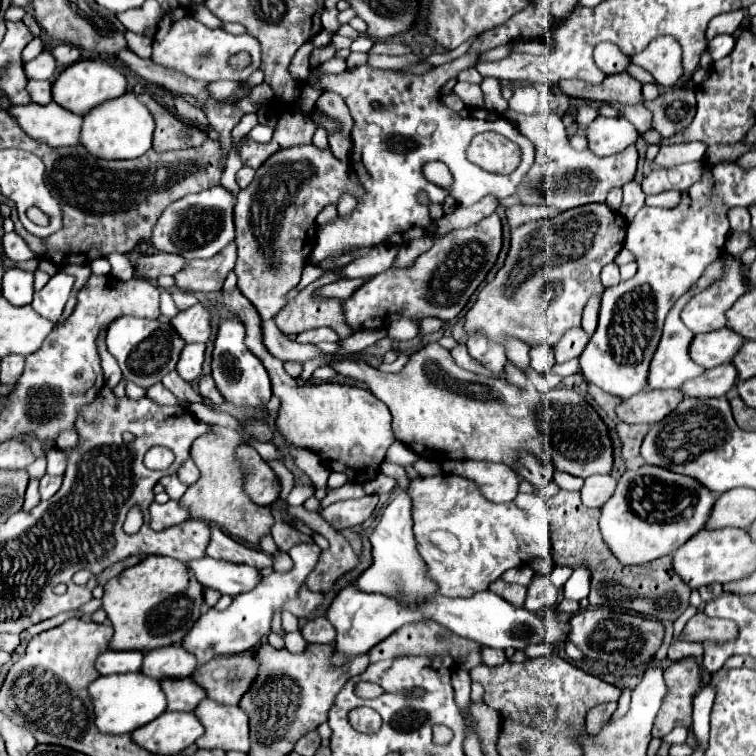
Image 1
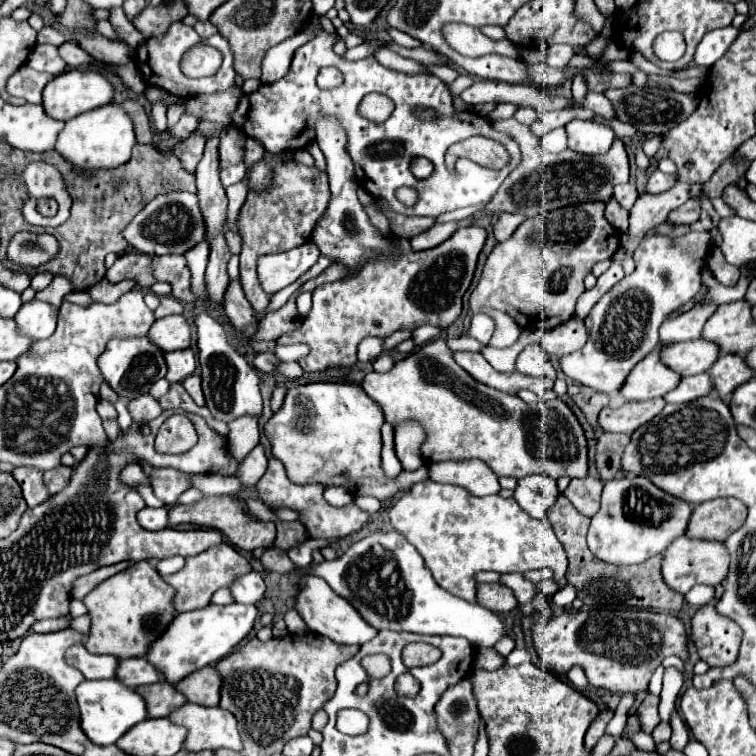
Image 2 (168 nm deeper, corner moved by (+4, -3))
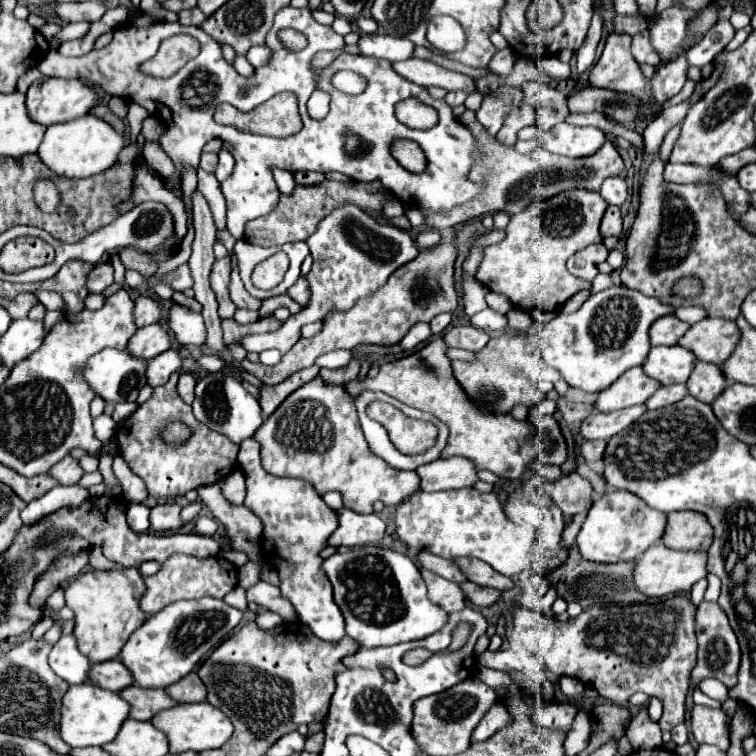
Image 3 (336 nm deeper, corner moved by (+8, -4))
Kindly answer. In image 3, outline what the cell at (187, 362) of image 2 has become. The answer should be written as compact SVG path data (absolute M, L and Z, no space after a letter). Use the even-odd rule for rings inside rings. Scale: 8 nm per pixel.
M167 349L165 353L149 359L147 365L149 365L149 369L147 369L147 383L151 387L157 387L157 385L165 385L169 375L173 371L181 369L181 357L179 357L177 351Z

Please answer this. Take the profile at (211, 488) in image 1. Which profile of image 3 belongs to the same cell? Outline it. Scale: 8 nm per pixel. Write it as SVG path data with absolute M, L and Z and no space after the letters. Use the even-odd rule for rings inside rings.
M177 503L155 505L151 509L151 531L161 533L161 531L169 531L169 529L179 529L183 525L179 519L179 511L181 511L181 507Z

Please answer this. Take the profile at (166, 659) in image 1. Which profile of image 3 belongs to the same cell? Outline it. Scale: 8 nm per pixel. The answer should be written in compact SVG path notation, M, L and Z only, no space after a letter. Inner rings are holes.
M119 659L95 663L93 669L89 671L87 679L93 685L101 685L103 689L113 689L115 693L133 685L133 677L131 677L129 669L125 669L125 665Z

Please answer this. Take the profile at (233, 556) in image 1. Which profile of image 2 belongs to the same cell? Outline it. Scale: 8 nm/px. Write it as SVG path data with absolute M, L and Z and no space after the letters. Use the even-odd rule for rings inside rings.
M227 542L217 544L215 548L207 548L205 552L187 558L187 564L181 572L165 576L165 582L171 584L177 594L175 594L175 610L177 612L187 612L187 610L197 610L197 608L205 608L211 600L211 596L223 588L229 586L239 574L247 574L251 568L249 560L245 556L241 556L233 546L229 546Z

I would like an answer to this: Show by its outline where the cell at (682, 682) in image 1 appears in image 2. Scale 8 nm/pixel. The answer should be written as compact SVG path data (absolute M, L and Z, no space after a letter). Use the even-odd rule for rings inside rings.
M647 694L645 700L641 702L639 710L637 710L639 716L641 716L641 730L647 732L647 734L651 734L657 728L657 724L661 722L659 712L657 712L657 706L659 706L659 696Z

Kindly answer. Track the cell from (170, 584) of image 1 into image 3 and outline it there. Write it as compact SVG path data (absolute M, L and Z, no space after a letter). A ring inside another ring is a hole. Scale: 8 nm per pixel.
M113 567L109 571L89 569L65 585L65 605L75 613L77 649L93 663L109 661L119 655L129 635L143 625L147 615L139 609L139 599L145 593L145 583L139 569Z

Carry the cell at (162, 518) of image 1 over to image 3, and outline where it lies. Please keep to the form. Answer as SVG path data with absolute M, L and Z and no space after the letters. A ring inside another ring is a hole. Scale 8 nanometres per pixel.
M143 503L129 505L129 509L127 509L127 525L135 533L149 531L149 507L143 505Z

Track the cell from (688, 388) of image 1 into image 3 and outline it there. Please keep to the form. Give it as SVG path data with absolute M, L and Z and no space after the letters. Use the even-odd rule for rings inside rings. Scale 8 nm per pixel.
M667 385L663 389L657 389L657 393L653 393L653 397L649 397L649 401L645 401L647 409L661 409L665 405L673 405L677 401L681 401L687 395L685 385Z

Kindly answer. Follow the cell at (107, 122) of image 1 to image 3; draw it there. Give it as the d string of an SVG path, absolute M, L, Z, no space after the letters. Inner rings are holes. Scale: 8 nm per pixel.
M83 115L67 123L49 125L37 149L37 155L59 177L83 179L83 177L91 177L109 169L117 161L117 155L123 147L125 147L123 137L111 125L107 125L99 117Z

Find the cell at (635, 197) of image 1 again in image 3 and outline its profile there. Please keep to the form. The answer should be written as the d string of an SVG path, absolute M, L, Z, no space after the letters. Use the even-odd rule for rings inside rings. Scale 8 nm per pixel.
M609 177L599 189L599 195L609 203L609 205L623 205L627 199L627 185L621 177Z

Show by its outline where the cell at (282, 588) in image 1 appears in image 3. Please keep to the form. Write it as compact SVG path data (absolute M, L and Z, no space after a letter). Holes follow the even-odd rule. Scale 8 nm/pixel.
M203 597L201 601L175 601L145 619L145 625L129 637L119 659L131 671L133 681L145 689L165 689L167 685L183 679L195 671L197 663L203 661L241 621L243 613L223 599Z

